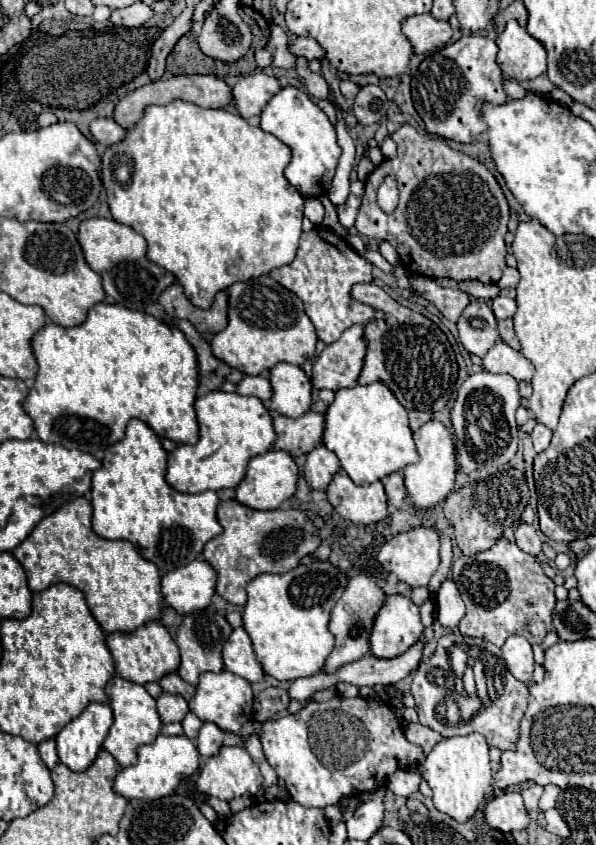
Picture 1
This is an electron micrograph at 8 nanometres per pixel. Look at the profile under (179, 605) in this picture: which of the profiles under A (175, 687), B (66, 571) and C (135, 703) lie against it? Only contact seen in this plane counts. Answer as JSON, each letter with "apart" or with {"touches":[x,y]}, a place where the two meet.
{"A":"apart","B":{"touches":[161,590]},"C":"apart"}

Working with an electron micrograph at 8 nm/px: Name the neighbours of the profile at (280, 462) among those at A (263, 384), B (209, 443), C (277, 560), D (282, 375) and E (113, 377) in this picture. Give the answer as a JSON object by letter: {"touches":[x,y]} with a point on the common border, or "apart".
{"A":"apart","B":{"touches":[247,466]},"C":{"touches":[256,508]},"D":"apart","E":"apart"}

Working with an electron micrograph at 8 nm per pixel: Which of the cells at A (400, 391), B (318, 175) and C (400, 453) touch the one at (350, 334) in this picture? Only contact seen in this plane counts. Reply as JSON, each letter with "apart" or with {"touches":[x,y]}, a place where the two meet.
{"A":{"touches":[365,352]},"B":"apart","C":{"touches":[346,387]}}

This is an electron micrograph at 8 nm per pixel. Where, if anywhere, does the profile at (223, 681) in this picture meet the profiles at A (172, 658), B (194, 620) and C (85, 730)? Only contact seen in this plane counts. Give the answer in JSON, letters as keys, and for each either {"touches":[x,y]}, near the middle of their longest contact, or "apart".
{"A":"apart","B":{"touches":[208,671]},"C":"apart"}

